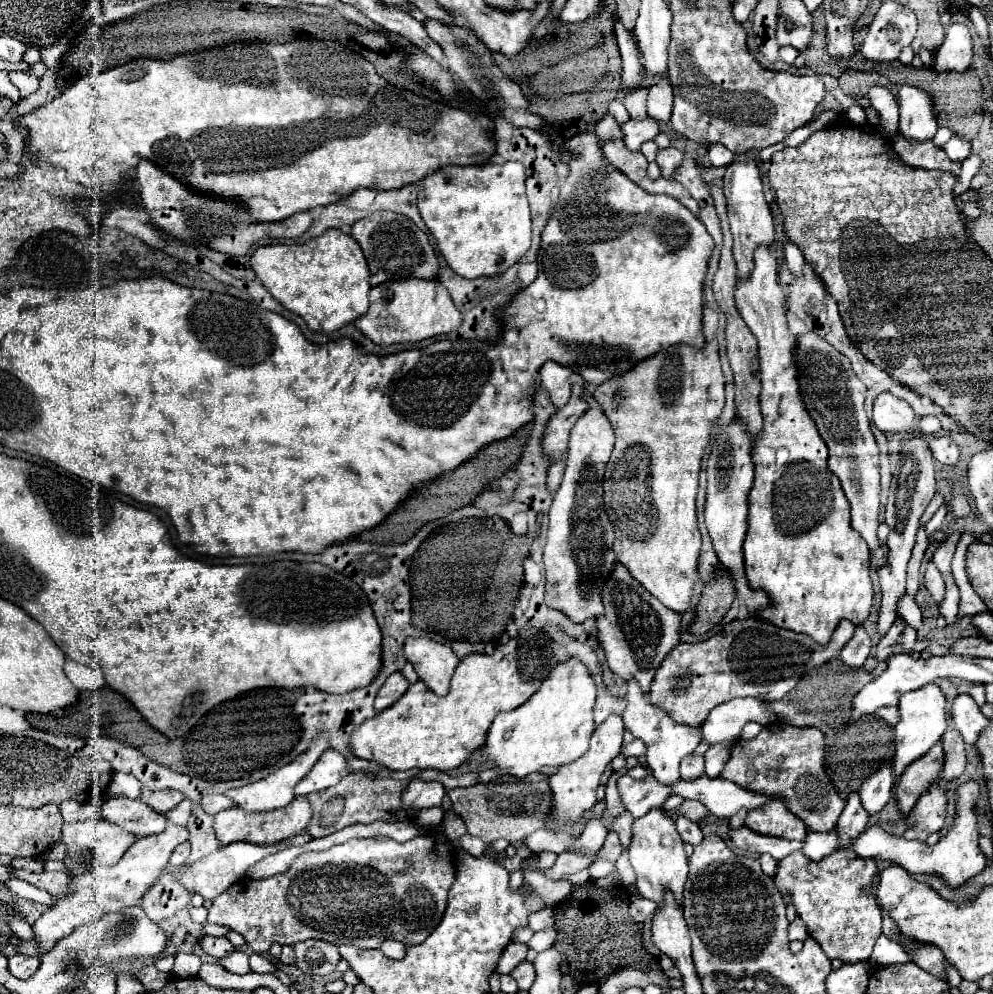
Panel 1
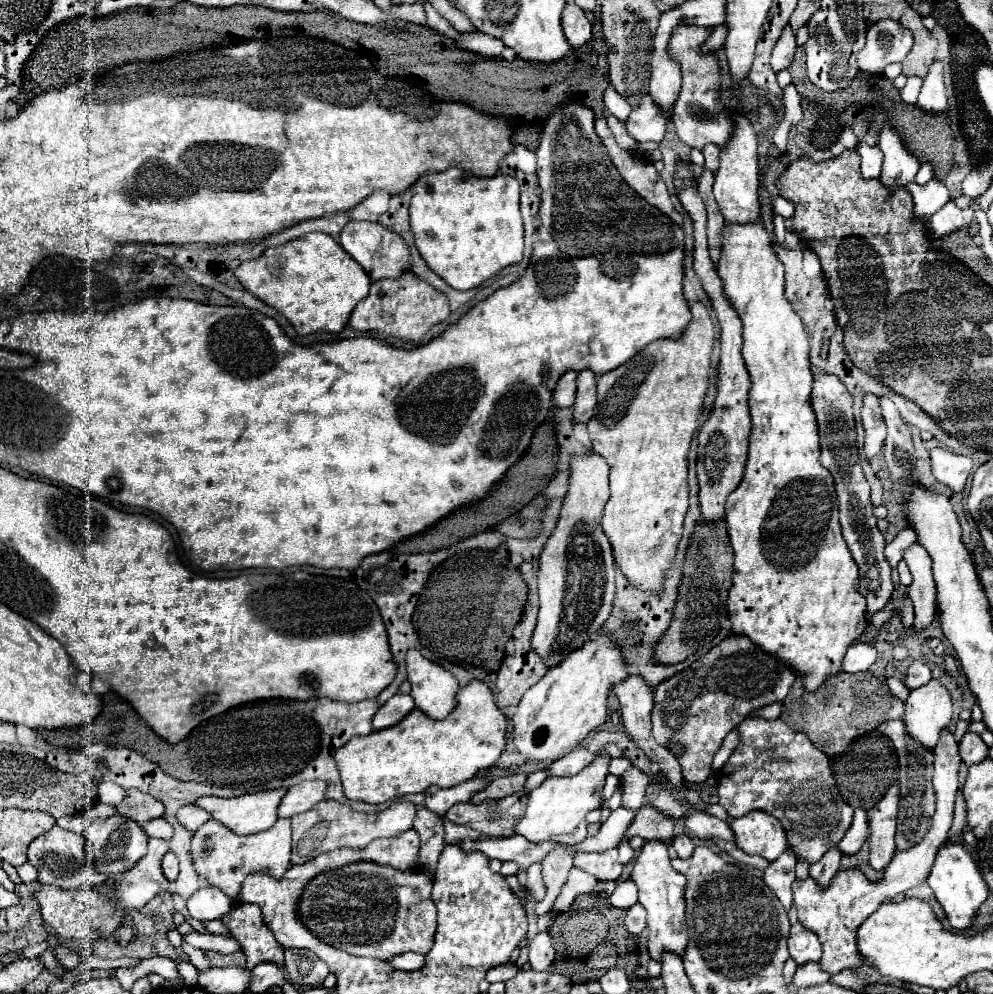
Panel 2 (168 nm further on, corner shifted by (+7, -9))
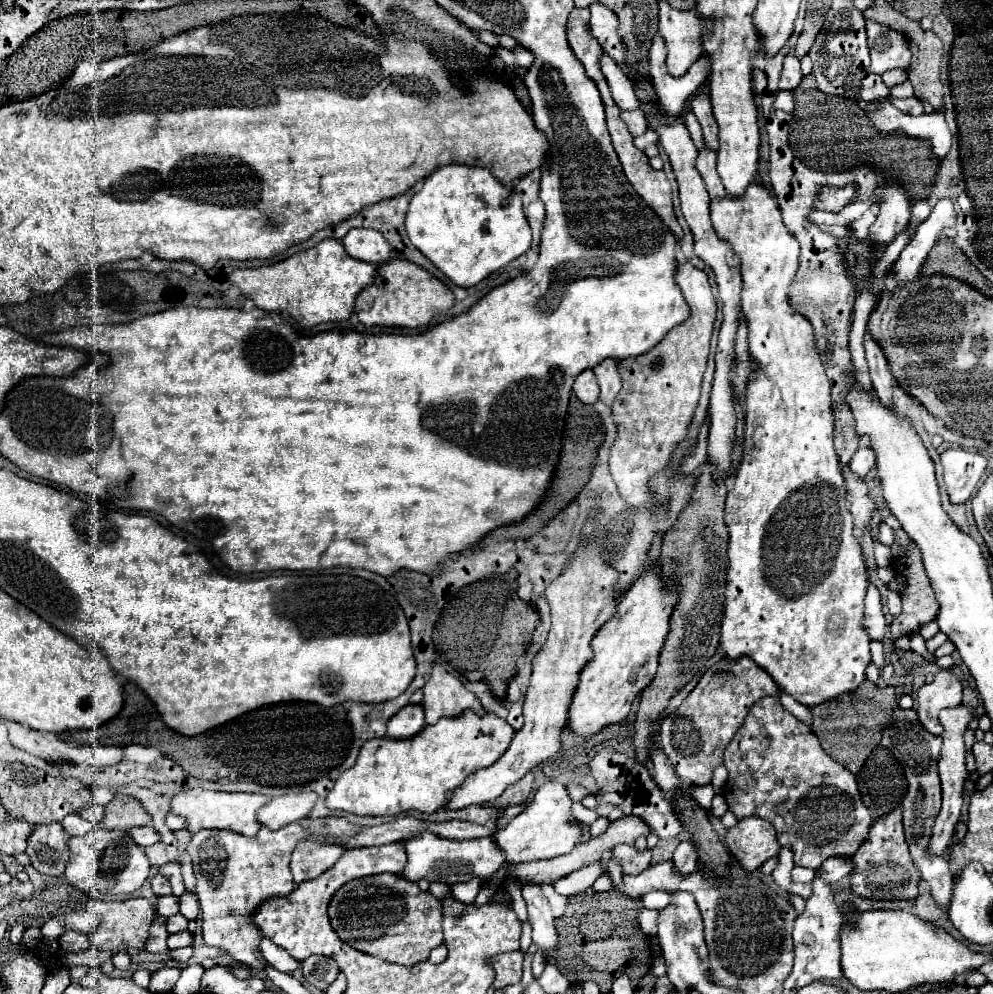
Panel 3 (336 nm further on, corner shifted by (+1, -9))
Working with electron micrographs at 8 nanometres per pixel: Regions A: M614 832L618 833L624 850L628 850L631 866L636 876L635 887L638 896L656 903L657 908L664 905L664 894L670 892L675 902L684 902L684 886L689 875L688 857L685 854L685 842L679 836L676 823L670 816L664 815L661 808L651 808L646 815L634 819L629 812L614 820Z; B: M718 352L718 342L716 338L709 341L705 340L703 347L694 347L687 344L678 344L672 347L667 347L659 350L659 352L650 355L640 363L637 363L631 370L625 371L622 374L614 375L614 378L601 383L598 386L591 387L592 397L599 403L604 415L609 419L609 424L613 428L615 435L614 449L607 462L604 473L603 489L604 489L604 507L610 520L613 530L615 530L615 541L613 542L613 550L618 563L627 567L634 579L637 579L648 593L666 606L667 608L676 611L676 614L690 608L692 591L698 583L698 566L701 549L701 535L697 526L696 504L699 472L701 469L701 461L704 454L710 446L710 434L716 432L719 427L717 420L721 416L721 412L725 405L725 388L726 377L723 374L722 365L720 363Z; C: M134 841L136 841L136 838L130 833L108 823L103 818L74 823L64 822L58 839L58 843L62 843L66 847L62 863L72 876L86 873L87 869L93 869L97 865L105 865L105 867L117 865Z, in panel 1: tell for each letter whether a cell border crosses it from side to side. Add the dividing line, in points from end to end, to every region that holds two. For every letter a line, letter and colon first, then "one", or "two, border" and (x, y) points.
A: two, border (634, 819), (632, 822), (633, 836), (629, 849)
B: one
C: one

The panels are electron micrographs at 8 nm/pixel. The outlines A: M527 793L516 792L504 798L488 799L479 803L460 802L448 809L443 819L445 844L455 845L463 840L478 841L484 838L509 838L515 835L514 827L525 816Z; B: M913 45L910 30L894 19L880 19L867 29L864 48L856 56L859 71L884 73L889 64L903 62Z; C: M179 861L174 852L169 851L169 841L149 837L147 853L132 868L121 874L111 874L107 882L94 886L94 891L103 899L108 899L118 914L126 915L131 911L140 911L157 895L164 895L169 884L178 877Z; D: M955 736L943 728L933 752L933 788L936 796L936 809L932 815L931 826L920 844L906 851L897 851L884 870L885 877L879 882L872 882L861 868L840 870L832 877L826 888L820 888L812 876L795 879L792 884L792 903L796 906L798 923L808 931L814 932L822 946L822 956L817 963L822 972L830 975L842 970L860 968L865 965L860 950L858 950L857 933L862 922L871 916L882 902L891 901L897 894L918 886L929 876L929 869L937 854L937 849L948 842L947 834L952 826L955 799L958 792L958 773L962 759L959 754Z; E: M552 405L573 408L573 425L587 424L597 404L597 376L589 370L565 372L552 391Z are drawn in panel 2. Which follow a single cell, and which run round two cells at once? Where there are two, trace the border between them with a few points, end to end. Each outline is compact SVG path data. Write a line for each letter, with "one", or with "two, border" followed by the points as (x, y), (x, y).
A: two, border (444, 818), (459, 825), (472, 827), (482, 836)
B: one
C: two, border (169, 851), (161, 860), (161, 870), (170, 883)
D: one
E: two, border (577, 373), (575, 377), (575, 397), (571, 407)

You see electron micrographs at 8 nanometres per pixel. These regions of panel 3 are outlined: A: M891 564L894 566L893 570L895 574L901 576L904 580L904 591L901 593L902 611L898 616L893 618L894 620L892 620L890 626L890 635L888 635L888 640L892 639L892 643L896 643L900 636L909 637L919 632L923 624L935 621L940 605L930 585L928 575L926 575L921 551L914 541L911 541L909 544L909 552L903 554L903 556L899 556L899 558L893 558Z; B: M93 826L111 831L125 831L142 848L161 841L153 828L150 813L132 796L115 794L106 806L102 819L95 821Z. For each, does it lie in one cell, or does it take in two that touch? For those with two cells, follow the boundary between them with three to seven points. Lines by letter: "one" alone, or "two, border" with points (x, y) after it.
A: one
B: two, border (151, 825), (138, 825), (124, 830)

